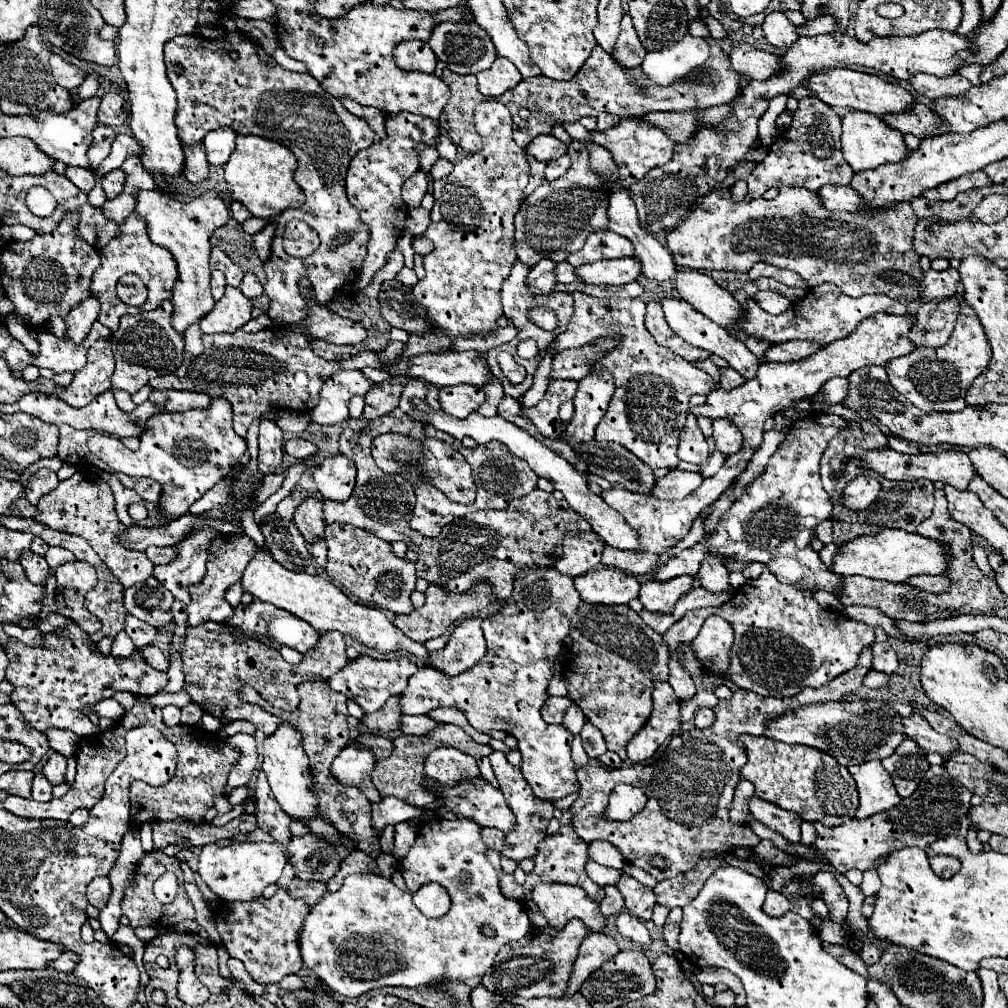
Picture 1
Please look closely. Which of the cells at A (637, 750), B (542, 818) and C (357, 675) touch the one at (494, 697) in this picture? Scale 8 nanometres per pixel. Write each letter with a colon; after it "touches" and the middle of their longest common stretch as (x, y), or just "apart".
A: apart
B: touches (531, 787)
C: touches (407, 681)

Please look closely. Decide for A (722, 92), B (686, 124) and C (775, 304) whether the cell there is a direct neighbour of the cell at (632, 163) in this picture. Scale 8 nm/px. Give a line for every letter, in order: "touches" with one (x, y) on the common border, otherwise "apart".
A: touches (631, 116)
B: touches (659, 128)
C: apart

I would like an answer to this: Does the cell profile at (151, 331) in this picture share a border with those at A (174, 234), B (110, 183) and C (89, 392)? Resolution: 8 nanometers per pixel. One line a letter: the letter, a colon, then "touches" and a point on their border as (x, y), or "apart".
A: touches (171, 318)
B: apart
C: touches (115, 362)

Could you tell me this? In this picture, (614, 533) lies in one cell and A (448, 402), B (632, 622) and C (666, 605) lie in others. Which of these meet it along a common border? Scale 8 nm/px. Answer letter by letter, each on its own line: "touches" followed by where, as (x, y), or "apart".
A: touches (457, 417)
B: apart
C: apart

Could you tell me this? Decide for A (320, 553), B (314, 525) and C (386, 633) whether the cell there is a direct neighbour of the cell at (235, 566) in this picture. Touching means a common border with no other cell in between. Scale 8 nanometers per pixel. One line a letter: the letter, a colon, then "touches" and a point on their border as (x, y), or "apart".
A: apart
B: apart
C: touches (248, 564)

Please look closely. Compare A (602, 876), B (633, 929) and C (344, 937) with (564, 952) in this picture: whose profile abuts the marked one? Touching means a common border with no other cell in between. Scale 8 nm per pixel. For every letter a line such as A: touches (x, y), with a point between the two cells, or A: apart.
A: apart
B: apart
C: touches (500, 949)

